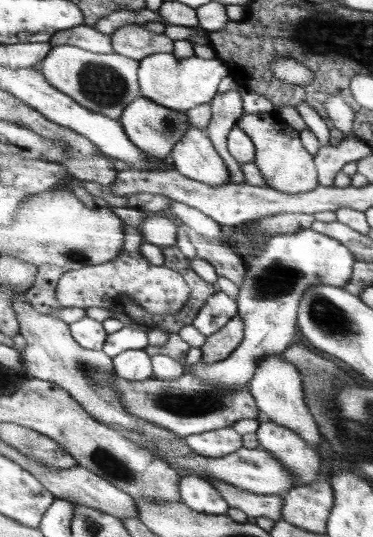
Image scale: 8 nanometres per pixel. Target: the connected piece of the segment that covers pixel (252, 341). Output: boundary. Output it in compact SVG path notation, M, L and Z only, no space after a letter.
M307 229L292 235L278 234L268 241L263 253L260 251L258 254L245 259L246 274L239 286L238 296L235 300L237 316L244 323L243 339L240 344L224 360L216 364L206 364L202 361L194 364L193 368L190 368L191 372L188 372L198 375L209 385L216 385L227 391L250 385L260 358L269 354L282 354L299 336L297 332L298 305L300 305L300 299L308 288L317 284L346 286L347 282L354 276L354 264L357 260L343 243L331 238L330 235Z

